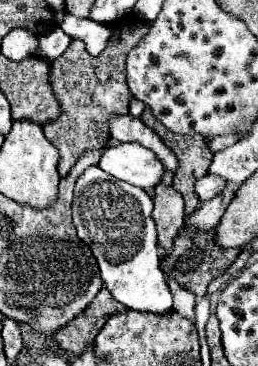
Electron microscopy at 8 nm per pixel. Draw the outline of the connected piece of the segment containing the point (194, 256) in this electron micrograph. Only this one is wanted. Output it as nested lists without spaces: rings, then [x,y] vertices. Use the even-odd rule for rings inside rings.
[[[184,229],[176,239],[174,239],[174,253],[170,253],[170,257],[162,259],[162,269],[166,273],[166,277],[174,277],[182,287],[190,289],[192,293],[196,293],[198,297],[202,297],[208,289],[208,285],[224,275],[228,271],[228,267],[238,259],[242,249],[224,249],[218,247],[216,243],[216,231],[208,229],[208,231],[200,231],[200,229]]]

